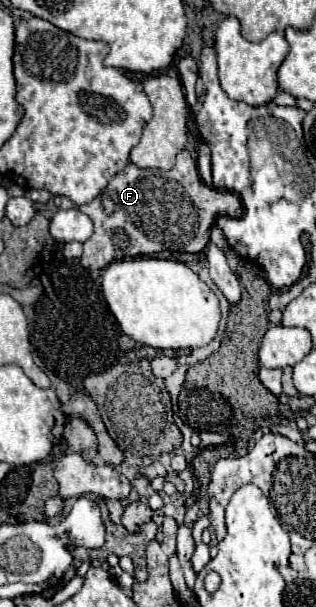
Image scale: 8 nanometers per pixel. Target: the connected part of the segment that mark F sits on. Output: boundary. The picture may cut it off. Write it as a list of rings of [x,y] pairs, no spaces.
[[[182,150],[172,170],[142,170],[126,164],[108,186],[80,210],[94,222],[94,234],[84,244],[82,266],[102,270],[108,264],[134,256],[148,256],[162,250],[198,254],[206,248],[210,226],[220,214],[240,216],[242,206],[236,194],[208,188],[198,176],[196,160]]]

